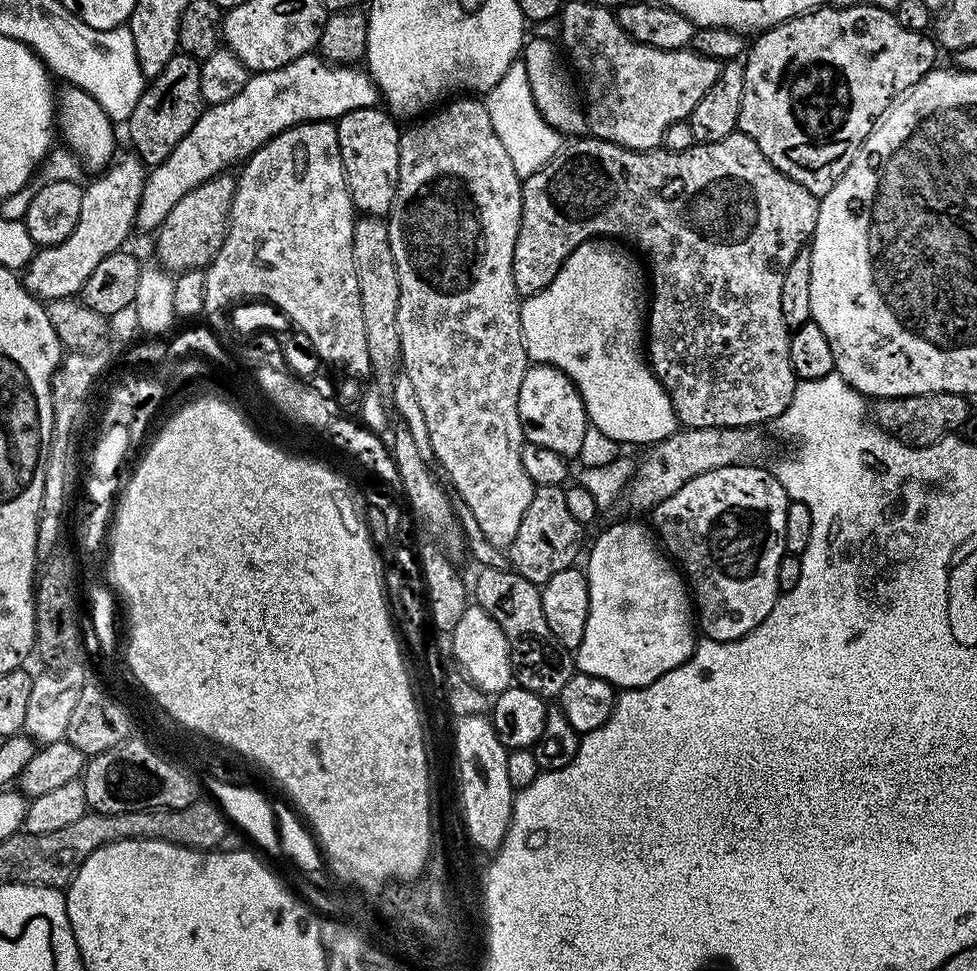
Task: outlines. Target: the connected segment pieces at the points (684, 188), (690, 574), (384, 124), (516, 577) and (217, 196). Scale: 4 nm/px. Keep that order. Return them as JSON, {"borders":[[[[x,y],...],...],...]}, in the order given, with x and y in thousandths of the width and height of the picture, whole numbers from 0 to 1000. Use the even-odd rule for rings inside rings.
{"borders":[[[[756,134],[739,142],[739,146],[711,147],[706,154],[697,157],[651,157],[628,146],[609,142],[594,143],[598,142],[586,143],[590,144],[586,148],[578,147],[569,161],[563,163],[559,171],[555,171],[555,175],[535,182],[534,229],[530,233],[530,249],[526,253],[526,295],[533,306],[546,305],[548,301],[563,295],[579,265],[599,247],[640,243],[644,252],[651,251],[650,258],[661,269],[661,280],[665,285],[665,316],[661,321],[661,366],[668,385],[684,403],[693,434],[702,441],[774,441],[782,439],[778,437],[785,433],[786,436],[795,433],[800,422],[809,418],[817,394],[809,377],[809,339],[800,327],[800,286],[805,278],[809,278],[809,270],[813,270],[817,257],[824,255],[835,241],[838,205],[829,200],[825,192],[817,192],[817,187],[805,183],[805,179],[800,179],[800,175],[793,173],[784,163],[784,159],[776,154],[774,147]]],[[[763,476],[714,488],[714,492],[706,492],[698,505],[686,509],[682,517],[673,517],[673,521],[665,527],[666,543],[675,559],[702,594],[715,650],[727,659],[758,659],[765,651],[772,649],[772,645],[782,640],[784,632],[788,632],[793,624],[794,615],[799,613],[796,579],[800,579],[805,572],[802,551],[809,516],[793,488],[787,483],[785,486],[782,482],[770,481],[774,480]]],[[[389,109],[358,113],[358,117],[349,119],[343,125],[346,154],[350,159],[350,171],[354,179],[354,192],[360,205],[360,213],[365,219],[374,222],[396,223],[397,218],[403,212],[403,200],[407,192],[411,135],[410,129],[407,130],[404,126],[406,127]]],[[[492,584],[490,588],[485,618],[490,626],[506,636],[506,641],[510,641],[510,645],[514,645],[514,653],[518,653],[527,703],[558,719],[572,718],[575,706],[579,706],[585,697],[588,676],[563,650],[559,632],[555,629],[553,606],[547,599],[534,595],[534,591],[523,584]]],[[[226,179],[199,192],[194,200],[190,200],[170,220],[162,238],[159,240],[159,267],[172,280],[183,282],[194,278],[209,278],[217,267],[227,257],[233,244],[233,232],[237,226],[237,209],[242,199],[243,182],[237,179]]]]}

